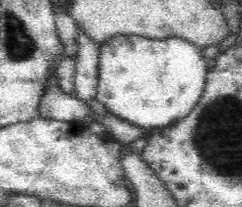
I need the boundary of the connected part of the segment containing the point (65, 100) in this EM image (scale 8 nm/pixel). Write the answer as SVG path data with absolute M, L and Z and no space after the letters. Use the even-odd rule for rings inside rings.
M54 73L47 82L47 89L42 95L39 104L39 116L48 120L59 120L62 122L83 122L92 111L84 101L78 97L66 95L58 87L58 78Z

